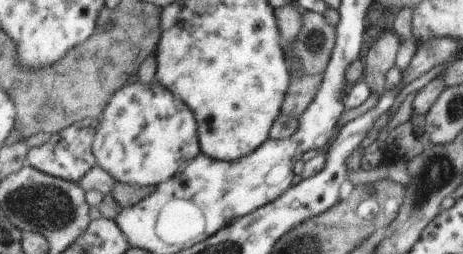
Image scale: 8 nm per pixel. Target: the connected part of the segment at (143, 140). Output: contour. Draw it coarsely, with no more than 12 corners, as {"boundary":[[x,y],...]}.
{"boundary":[[157,77],[127,84],[94,151],[157,188],[203,153],[197,114]]}

